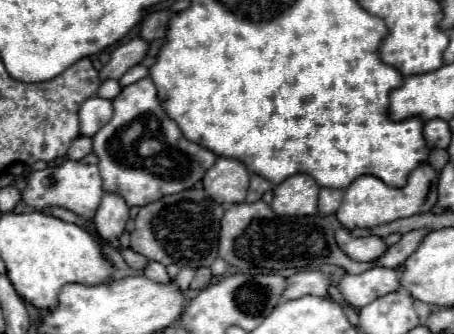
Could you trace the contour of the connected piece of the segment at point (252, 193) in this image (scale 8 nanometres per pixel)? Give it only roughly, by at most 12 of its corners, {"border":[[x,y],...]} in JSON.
{"border":[[251,175],[251,185],[247,201],[259,201],[267,189],[273,185],[259,177]]}

